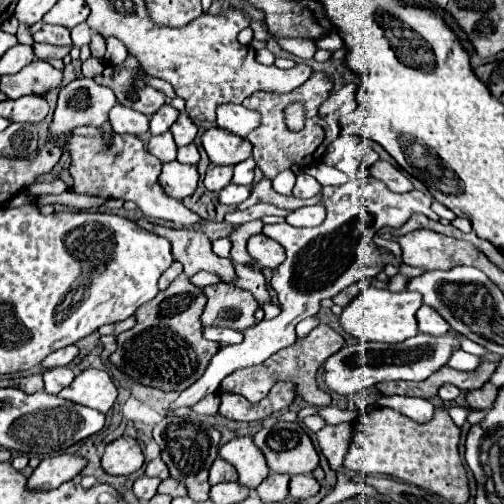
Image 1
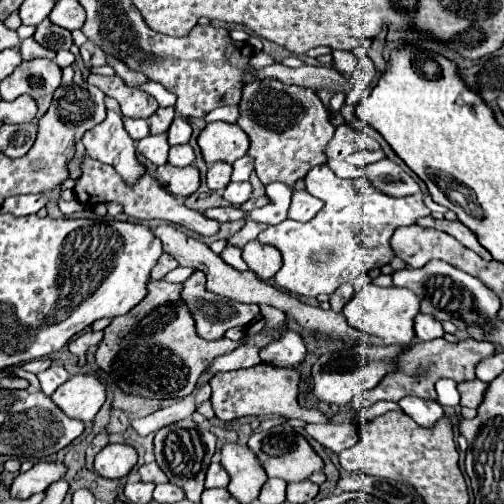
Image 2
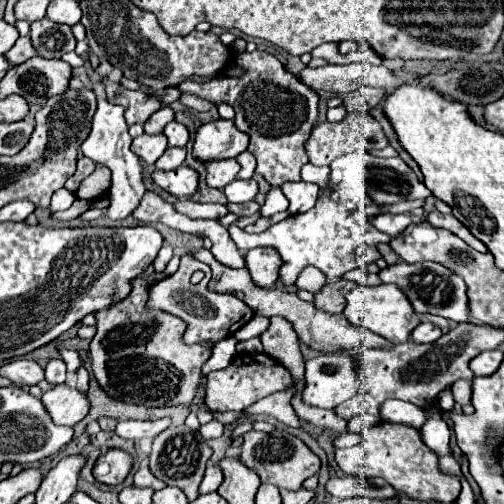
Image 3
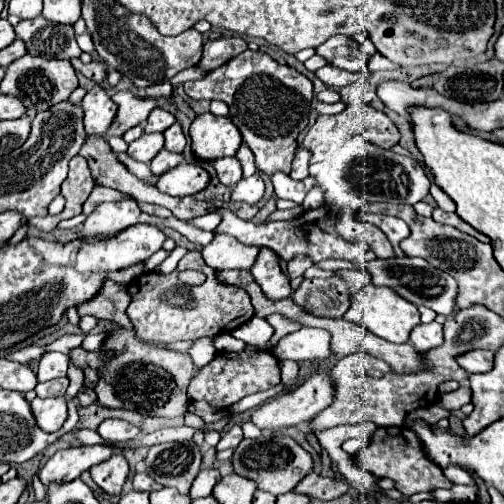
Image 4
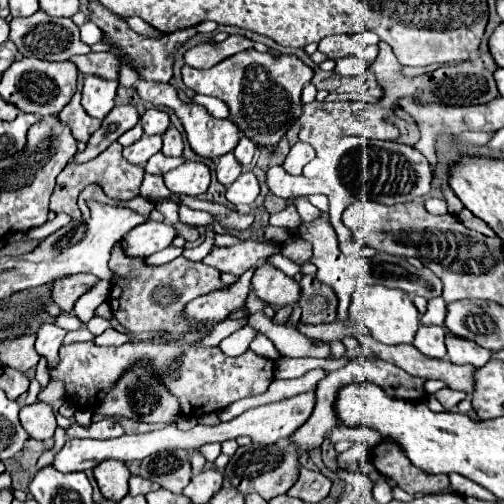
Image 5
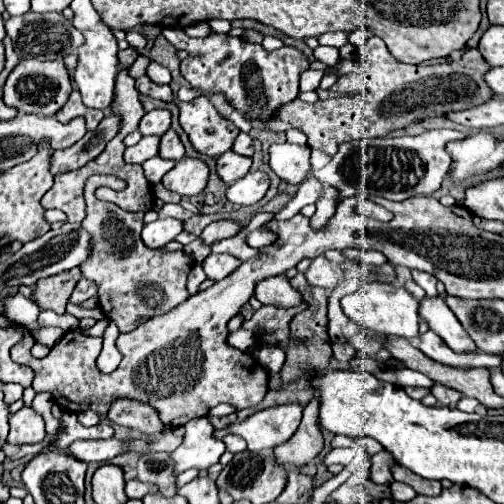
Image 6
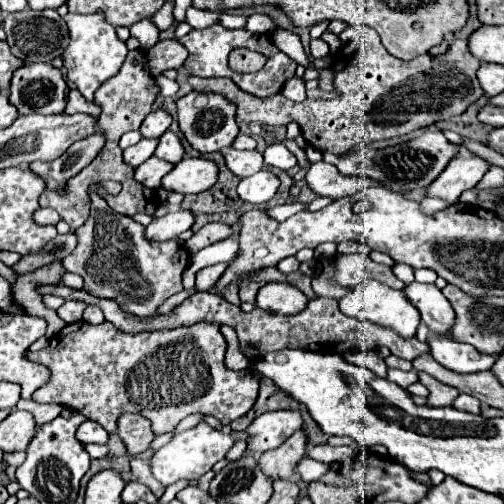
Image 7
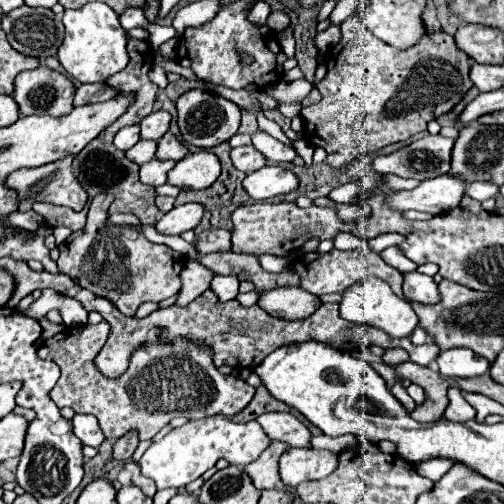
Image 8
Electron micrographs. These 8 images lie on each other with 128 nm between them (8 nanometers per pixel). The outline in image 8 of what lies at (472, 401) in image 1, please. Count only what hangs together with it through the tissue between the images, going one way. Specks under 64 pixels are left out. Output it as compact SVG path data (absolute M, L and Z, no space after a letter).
M414 362L400 364L396 368L390 368L385 363L372 364L372 368L384 378L388 388L391 388L397 377L408 378L418 386L426 390L426 398L430 400L430 420L436 420L440 414L444 416L444 410L448 406L448 388L452 386L446 378L442 378L438 372L426 366L418 366Z

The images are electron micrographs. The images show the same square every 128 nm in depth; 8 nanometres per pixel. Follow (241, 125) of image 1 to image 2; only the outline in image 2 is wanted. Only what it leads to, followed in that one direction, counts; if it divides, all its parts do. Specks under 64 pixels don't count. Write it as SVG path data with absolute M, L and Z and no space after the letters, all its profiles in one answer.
M220 106L216 110L212 110L208 116L206 116L206 122L230 122L230 124L236 124L240 112L238 112L238 106Z

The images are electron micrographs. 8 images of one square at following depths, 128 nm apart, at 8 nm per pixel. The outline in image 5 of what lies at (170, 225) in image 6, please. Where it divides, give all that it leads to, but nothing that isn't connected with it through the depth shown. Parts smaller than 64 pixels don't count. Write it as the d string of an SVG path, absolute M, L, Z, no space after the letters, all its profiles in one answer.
M148 220L148 222L132 228L124 236L122 250L130 258L148 258L150 254L168 248L172 244L174 236L176 236L176 232L172 226L168 226L164 222Z

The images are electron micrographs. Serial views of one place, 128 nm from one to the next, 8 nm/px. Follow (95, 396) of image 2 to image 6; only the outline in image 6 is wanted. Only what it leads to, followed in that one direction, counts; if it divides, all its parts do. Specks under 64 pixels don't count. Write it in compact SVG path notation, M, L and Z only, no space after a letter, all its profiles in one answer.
M22 408L10 416L10 444L38 444L46 438L42 416L34 408Z

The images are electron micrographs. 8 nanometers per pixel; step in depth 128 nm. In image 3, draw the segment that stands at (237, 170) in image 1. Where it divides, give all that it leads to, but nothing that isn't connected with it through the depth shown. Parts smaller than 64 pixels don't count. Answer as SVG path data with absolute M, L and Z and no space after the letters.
M242 152L236 162L240 164L240 172L236 178L242 178L242 180L250 180L252 174L254 174L254 168L256 168L256 158L250 154L250 152Z

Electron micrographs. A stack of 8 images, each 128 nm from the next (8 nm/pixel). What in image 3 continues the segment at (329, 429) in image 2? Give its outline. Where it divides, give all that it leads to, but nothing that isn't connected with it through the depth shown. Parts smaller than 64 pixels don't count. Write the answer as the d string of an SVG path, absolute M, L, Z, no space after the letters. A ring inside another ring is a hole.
M290 388L290 392L278 392L278 394L272 394L268 398L264 398L262 402L256 402L252 408L248 408L246 412L248 414L268 414L268 416L274 416L276 420L284 422L286 426L292 426L292 428L302 428L302 422L298 420L296 412L292 410L292 392L294 388ZM346 432L346 434L338 434L338 436L332 440L334 448L348 448L348 446L356 446L358 442L360 442L360 434L350 434L350 432Z

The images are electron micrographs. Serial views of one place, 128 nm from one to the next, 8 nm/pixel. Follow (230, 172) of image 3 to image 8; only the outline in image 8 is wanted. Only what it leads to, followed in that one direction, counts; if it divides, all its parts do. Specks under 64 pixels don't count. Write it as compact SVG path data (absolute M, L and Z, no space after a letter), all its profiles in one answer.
M254 146L232 148L230 158L232 158L232 164L244 174L252 174L252 172L260 170L260 166L266 166L264 156L260 156L260 152L254 150Z

